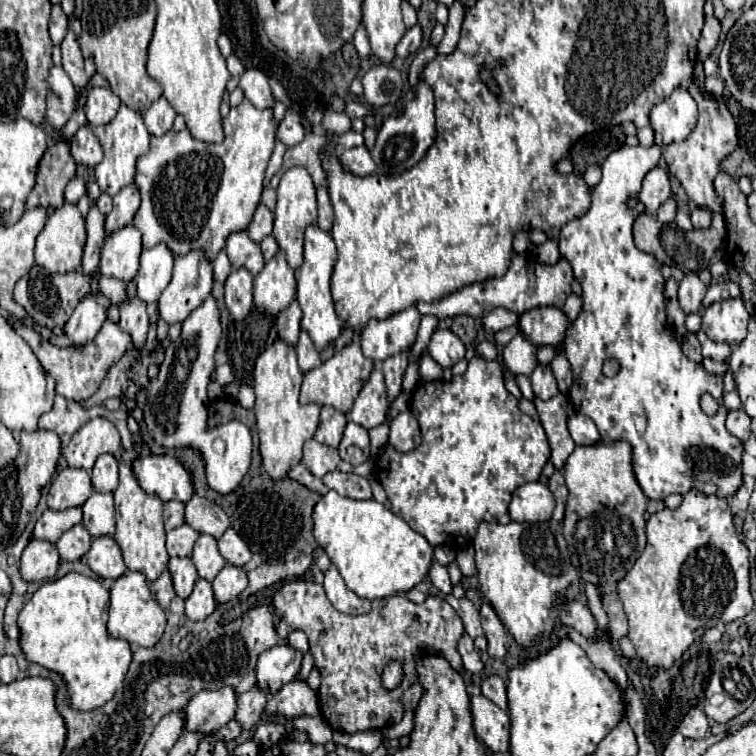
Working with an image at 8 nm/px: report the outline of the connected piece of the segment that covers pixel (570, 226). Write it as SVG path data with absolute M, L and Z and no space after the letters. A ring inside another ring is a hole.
M676 88L670 98L652 108L650 118L660 120L660 132L664 136L664 144L662 146L654 144L652 148L638 146L638 148L614 150L602 164L602 180L590 190L592 204L588 212L566 222L560 230L558 238L560 252L570 262L572 272L582 286L582 298L584 298L582 312L570 326L564 342L564 352L574 372L574 386L570 388L568 396L580 414L594 420L604 442L614 442L622 438L632 444L634 472L638 484L642 486L648 498L664 500L668 494L674 492L684 494L690 490L690 486L702 488L702 484L718 484L716 492L718 496L732 496L742 484L742 468L740 468L742 442L736 436L732 436L724 426L728 410L724 408L722 402L722 376L708 374L702 368L702 364L690 362L682 354L674 330L666 320L666 310L664 310L666 280L662 278L660 262L654 260L654 256L640 252L632 240L632 224L644 212L644 204L638 202L634 210L626 206L628 196L636 196L642 190L642 180L658 164L662 148L670 142L684 140L694 130L698 120L696 102L684 88ZM606 358L616 358L620 364L620 370L614 378L606 378L602 374L602 364ZM704 392L710 392L720 404L716 416L706 416L700 410L700 396ZM636 422L646 422L642 434L638 432Z

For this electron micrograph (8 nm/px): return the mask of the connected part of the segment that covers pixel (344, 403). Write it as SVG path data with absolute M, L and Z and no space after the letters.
M352 340L340 352L336 352L330 360L322 362L318 368L304 374L300 402L302 404L316 402L318 406L332 406L332 408L346 414L352 408L352 402L358 396L362 384L366 384L366 380L370 378L372 370L374 370L374 360L364 358L364 354L360 350L360 342Z

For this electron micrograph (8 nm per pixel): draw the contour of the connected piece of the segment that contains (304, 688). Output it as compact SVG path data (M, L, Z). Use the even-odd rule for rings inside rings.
M294 678L288 684L284 684L278 692L272 694L268 706L268 714L284 714L286 718L296 718L296 716L318 716L320 706L318 706L318 694L308 686L306 680Z

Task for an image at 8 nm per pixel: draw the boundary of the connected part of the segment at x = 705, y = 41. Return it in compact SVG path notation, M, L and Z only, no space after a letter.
M714 16L706 18L702 36L698 40L698 60L700 62L704 62L710 56L710 52L714 50L716 42L718 42L718 36L720 36L720 22Z

